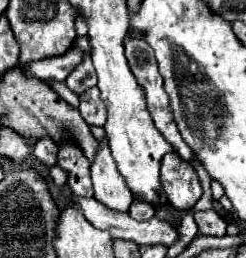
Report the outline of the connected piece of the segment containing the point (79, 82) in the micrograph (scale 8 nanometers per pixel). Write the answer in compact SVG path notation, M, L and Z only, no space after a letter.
M86 56L86 58L82 60L82 64L78 64L78 66L74 68L74 72L66 78L66 84L68 84L68 88L70 88L72 92L76 92L76 94L82 94L84 90L96 86L96 70L94 70L94 66L92 66L90 56Z

